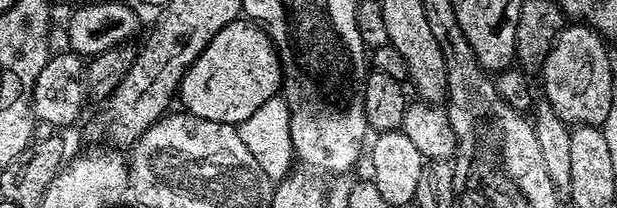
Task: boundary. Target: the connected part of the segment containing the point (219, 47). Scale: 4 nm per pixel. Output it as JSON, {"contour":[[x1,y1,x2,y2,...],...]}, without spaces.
{"contour":[[238,18,226,28,221,28,211,38,211,42,199,54,196,62,190,66,181,80,179,100,182,100,184,111,200,120,214,120,220,124,240,126,263,102,274,99,281,87,281,63,277,60,277,49,273,47,268,32,253,22]]}

